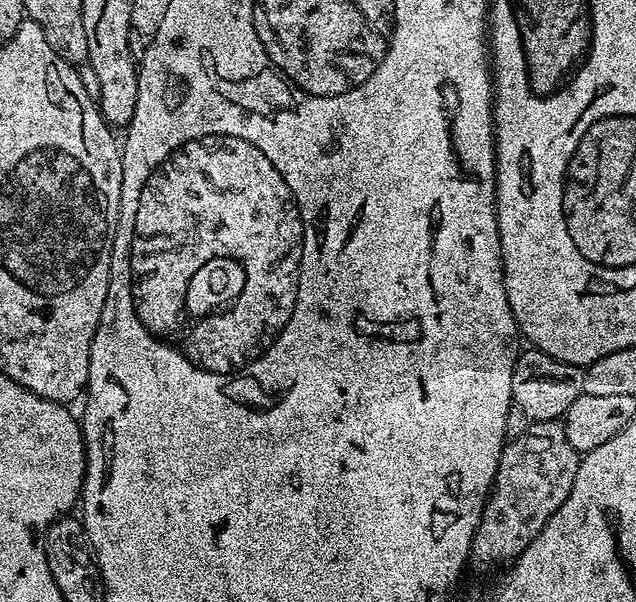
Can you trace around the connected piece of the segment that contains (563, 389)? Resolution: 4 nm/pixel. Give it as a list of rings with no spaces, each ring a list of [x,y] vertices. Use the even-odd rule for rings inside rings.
[[[535,348],[521,353],[512,370],[512,401],[528,417],[529,423],[555,422],[563,419],[564,413],[584,393],[584,370],[581,367],[554,360],[546,352]]]

